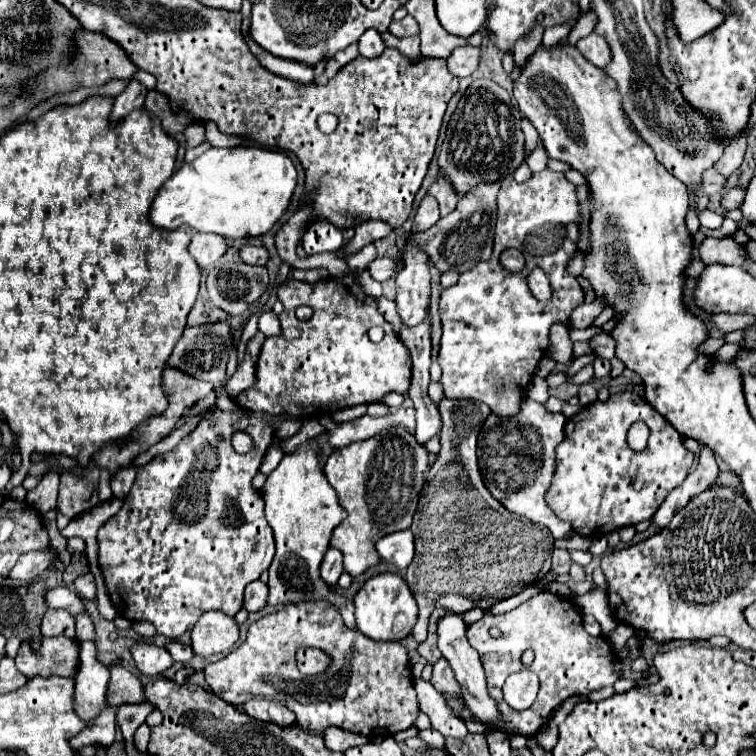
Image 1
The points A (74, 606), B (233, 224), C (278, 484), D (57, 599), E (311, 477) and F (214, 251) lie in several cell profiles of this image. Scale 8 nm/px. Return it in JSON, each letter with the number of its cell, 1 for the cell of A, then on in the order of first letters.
{"A":1,"B":2,"C":3,"D":1,"E":3,"F":4}

